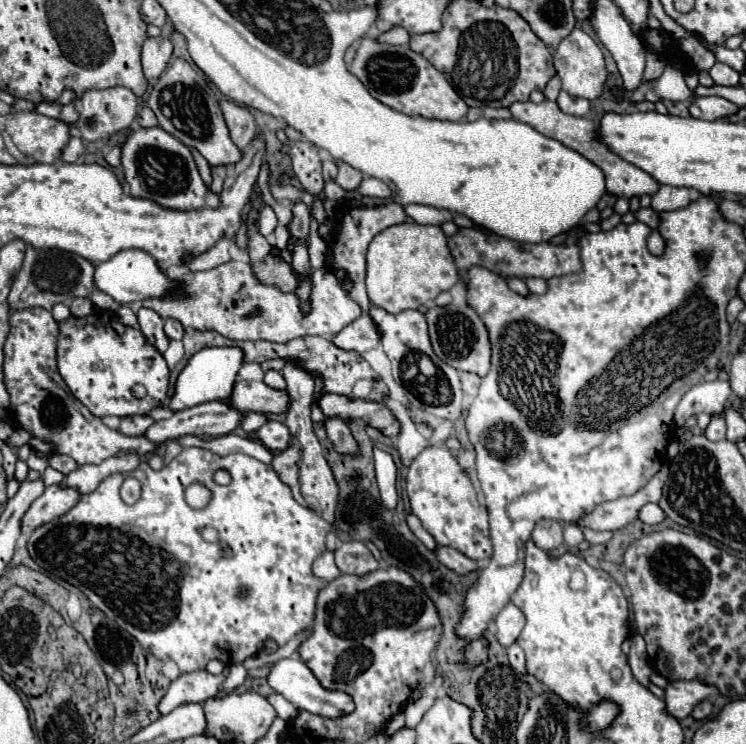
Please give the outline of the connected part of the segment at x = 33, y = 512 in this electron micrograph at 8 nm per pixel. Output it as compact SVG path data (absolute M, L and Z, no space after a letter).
M51 485L45 487L43 495L37 497L29 511L23 515L23 535L31 535L37 527L61 517L79 501L79 493L71 487Z

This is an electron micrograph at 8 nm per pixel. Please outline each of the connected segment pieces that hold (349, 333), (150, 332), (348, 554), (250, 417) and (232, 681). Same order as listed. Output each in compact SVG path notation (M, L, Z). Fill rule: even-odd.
M365 313L359 319L355 319L351 325L343 327L331 341L335 347L339 347L343 351L365 353L379 345L379 333L377 333L371 317Z
M139 309L137 313L137 319L139 319L139 329L141 333L145 335L145 339L159 351L159 353L165 353L167 347L169 347L169 339L167 335L163 333L163 319L151 311L151 309Z
M359 541L343 543L341 547L335 549L333 555L335 555L335 565L339 567L339 571L347 575L367 575L379 567L371 551Z
M247 413L245 419L243 419L243 423L241 423L241 427L243 427L243 429L249 429L249 431L255 431L255 429L259 429L265 421L267 421L267 419L265 419L263 415L259 415L259 413Z
M241 663L233 665L233 667L231 667L231 673L229 673L229 677L225 679L223 689L219 691L219 695L217 695L217 697L223 697L223 695L227 695L227 693L235 691L235 687L239 687L239 685L245 681L245 675L247 675L247 671L245 671L245 667L243 667Z

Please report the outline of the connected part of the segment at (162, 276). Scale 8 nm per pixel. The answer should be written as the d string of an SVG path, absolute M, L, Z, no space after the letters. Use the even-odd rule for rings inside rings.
M129 249L97 265L95 285L99 291L113 297L117 303L127 305L133 301L143 301L147 297L163 297L163 293L167 293L167 289L171 289L175 281L171 281L171 277L167 277L167 273L157 267L155 259L149 253L143 253L141 249Z

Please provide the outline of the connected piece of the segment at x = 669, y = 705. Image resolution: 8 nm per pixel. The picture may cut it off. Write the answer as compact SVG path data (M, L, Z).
M671 681L665 689L665 709L675 719L685 719L691 715L699 701L711 699L717 695L715 687L703 685L701 681Z

